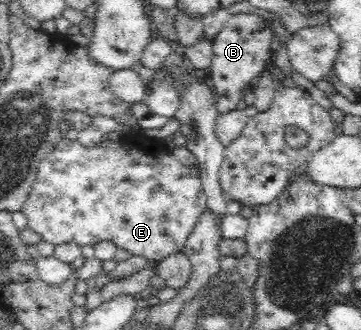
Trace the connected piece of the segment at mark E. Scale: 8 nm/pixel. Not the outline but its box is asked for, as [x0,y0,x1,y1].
[23,131,208,263]

